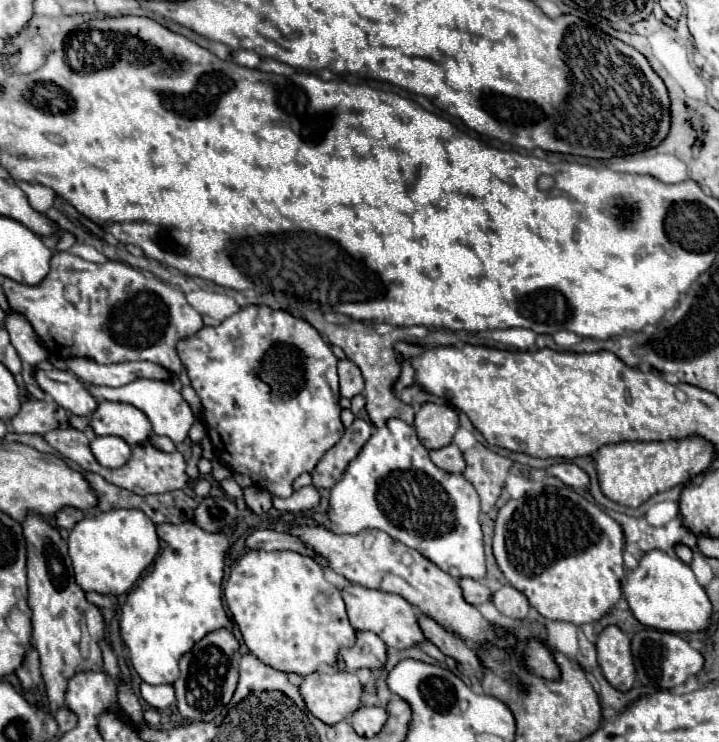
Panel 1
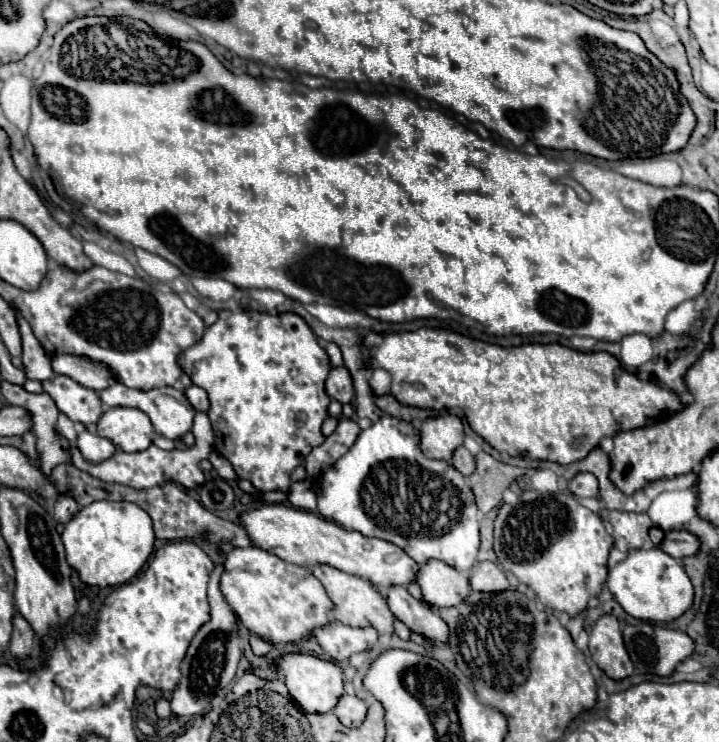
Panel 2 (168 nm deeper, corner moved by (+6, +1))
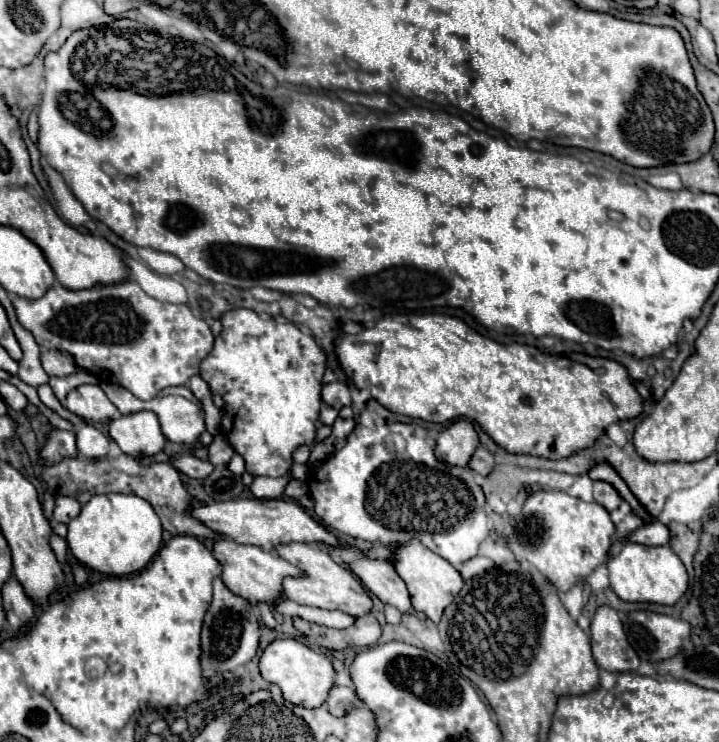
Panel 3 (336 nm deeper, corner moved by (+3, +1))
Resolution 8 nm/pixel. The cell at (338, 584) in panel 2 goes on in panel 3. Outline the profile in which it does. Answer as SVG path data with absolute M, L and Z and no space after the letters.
M289 542L289 544L275 546L275 552L281 558L285 558L287 562L295 564L303 572L303 576L299 576L299 578L287 576L283 580L283 594L287 598L291 598L293 602L303 604L303 606L325 608L325 610L341 610L341 612L347 612L351 616L363 616L371 610L371 598L367 596L361 582L353 576L351 570L337 564L325 550L311 546L311 544Z

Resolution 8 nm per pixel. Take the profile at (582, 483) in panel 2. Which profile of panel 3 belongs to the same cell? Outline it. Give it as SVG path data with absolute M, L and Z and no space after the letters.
M595 482L595 494L593 494L593 498L595 498L595 502L603 504L609 512L617 510L619 504L621 504L621 500L623 500L619 496L619 492L609 482Z

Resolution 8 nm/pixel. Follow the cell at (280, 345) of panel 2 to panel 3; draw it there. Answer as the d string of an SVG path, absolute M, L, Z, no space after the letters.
M237 308L237 310L229 310L221 316L221 324L223 324L223 330L221 334L215 338L215 346L211 350L211 354L201 362L201 378L211 386L213 394L221 394L223 400L225 400L225 406L223 406L223 434L225 438L229 440L229 444L233 446L235 452L239 452L243 458L245 458L245 468L251 476L283 476L291 464L293 464L293 450L301 444L307 444L307 446L313 446L315 442L315 424L319 420L319 410L321 410L321 378L323 378L323 372L325 372L325 356L323 352L319 350L319 346L315 344L315 340L311 336L305 336L295 324L291 322L283 322L283 324L275 324L275 322L269 322L269 320L263 320L255 310L249 310L249 308Z

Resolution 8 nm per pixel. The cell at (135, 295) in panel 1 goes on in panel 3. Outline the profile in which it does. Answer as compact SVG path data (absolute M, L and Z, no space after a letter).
M125 280L113 286L95 286L89 290L67 290L55 284L43 298L27 300L11 296L19 324L29 330L41 348L55 348L69 352L77 366L93 374L101 382L113 382L127 388L141 400L155 398L167 386L183 386L195 374L203 358L213 350L213 334L205 320L191 314L185 304L159 302L145 294L133 280Z

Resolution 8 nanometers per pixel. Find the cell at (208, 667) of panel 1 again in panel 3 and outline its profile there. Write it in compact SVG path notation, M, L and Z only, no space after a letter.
M221 578L213 580L213 602L205 614L203 622L203 632L201 632L201 668L203 676L209 680L211 676L227 670L237 670L239 666L247 664L255 654L259 646L259 616L253 610L253 606L233 594Z

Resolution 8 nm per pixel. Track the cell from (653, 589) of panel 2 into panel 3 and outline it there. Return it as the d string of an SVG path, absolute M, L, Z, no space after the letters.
M627 542L617 556L607 562L613 592L627 602L675 604L687 590L687 570L671 546L643 546Z

